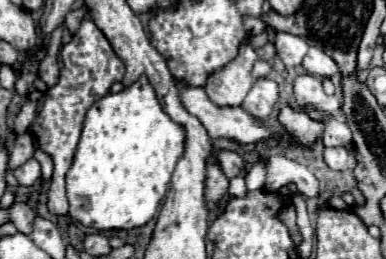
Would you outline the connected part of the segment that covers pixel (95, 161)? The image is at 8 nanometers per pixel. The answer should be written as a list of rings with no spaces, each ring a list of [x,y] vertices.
[[[146,78],[118,94],[106,94],[88,110],[82,136],[74,154],[74,162],[66,174],[66,196],[70,202],[70,218],[94,230],[130,230],[144,226],[156,214],[166,196],[174,166],[184,150],[184,128],[174,124],[160,108],[156,94]]]

